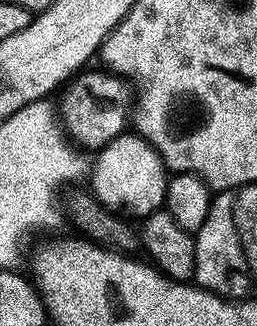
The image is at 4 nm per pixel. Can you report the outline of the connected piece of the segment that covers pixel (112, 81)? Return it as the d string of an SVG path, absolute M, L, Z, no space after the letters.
M100 69L94 70L93 73L81 72L63 90L64 99L58 105L58 116L69 138L77 146L83 147L85 150L92 149L91 151L99 151L105 145L109 145L113 139L129 128L134 117L132 82L118 73Z

